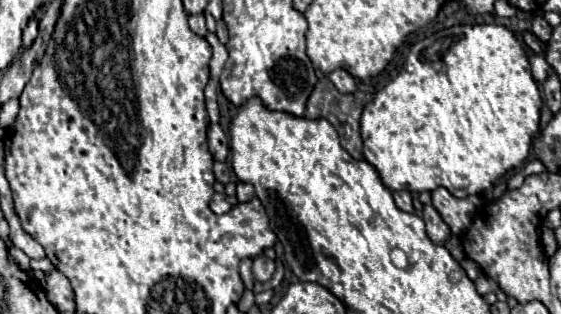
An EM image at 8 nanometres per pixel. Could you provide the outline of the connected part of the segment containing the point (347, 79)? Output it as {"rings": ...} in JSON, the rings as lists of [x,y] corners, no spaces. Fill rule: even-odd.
{"rings":[[[336,69],[328,75],[328,79],[336,85],[336,89],[340,93],[354,93],[356,91],[356,83],[354,83],[354,77],[350,73],[346,73],[344,69]]]}

